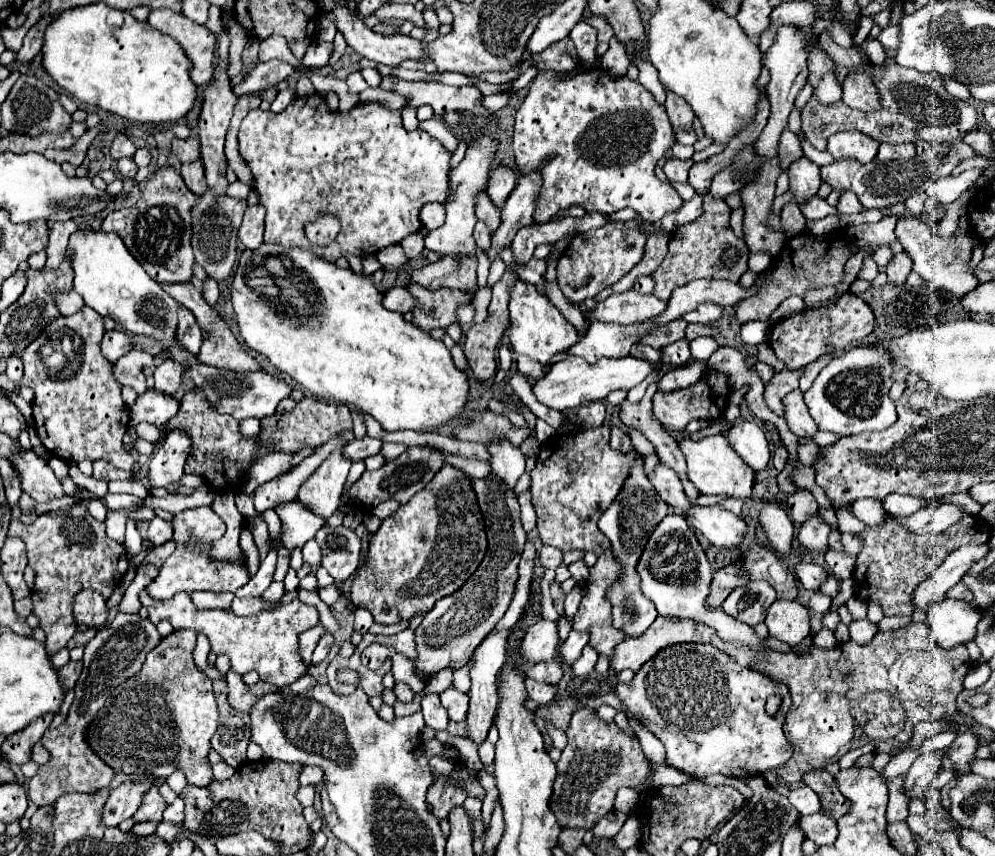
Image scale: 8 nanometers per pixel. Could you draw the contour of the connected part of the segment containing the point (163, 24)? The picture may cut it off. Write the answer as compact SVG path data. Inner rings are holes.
M153 9L147 17L147 23L161 33L173 37L183 51L187 53L187 59L191 61L191 79L199 89L203 89L213 75L213 51L215 51L215 37L207 27L201 27L181 13L175 13L171 9Z

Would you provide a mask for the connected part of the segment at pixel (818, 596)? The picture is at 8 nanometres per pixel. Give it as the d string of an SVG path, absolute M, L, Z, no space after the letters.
M817 591L811 601L809 601L809 607L815 611L815 613L827 613L829 611L829 605L831 605L831 597L829 595L823 595L821 591Z

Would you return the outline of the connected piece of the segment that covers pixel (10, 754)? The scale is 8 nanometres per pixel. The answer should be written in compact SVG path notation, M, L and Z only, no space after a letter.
M45 713L43 717L37 717L35 721L31 721L25 729L9 735L5 739L5 743L1 745L1 753L5 759L21 765L27 763L31 759L31 749L33 745L43 737L43 733L49 729L51 721L53 721L55 713Z

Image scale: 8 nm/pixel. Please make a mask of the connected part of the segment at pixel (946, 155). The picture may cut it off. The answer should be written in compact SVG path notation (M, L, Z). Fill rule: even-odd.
M959 139L951 145L925 145L923 151L917 151L917 155L909 161L883 161L883 165L879 165L879 161L871 161L867 165L851 159L835 161L831 165L821 167L821 181L827 183L831 189L853 191L865 209L881 209L895 203L903 203L907 197L915 195L921 189L921 185L925 185L925 181L949 175L963 159L971 157L979 157L979 153L975 153L975 149L971 149L967 143Z

